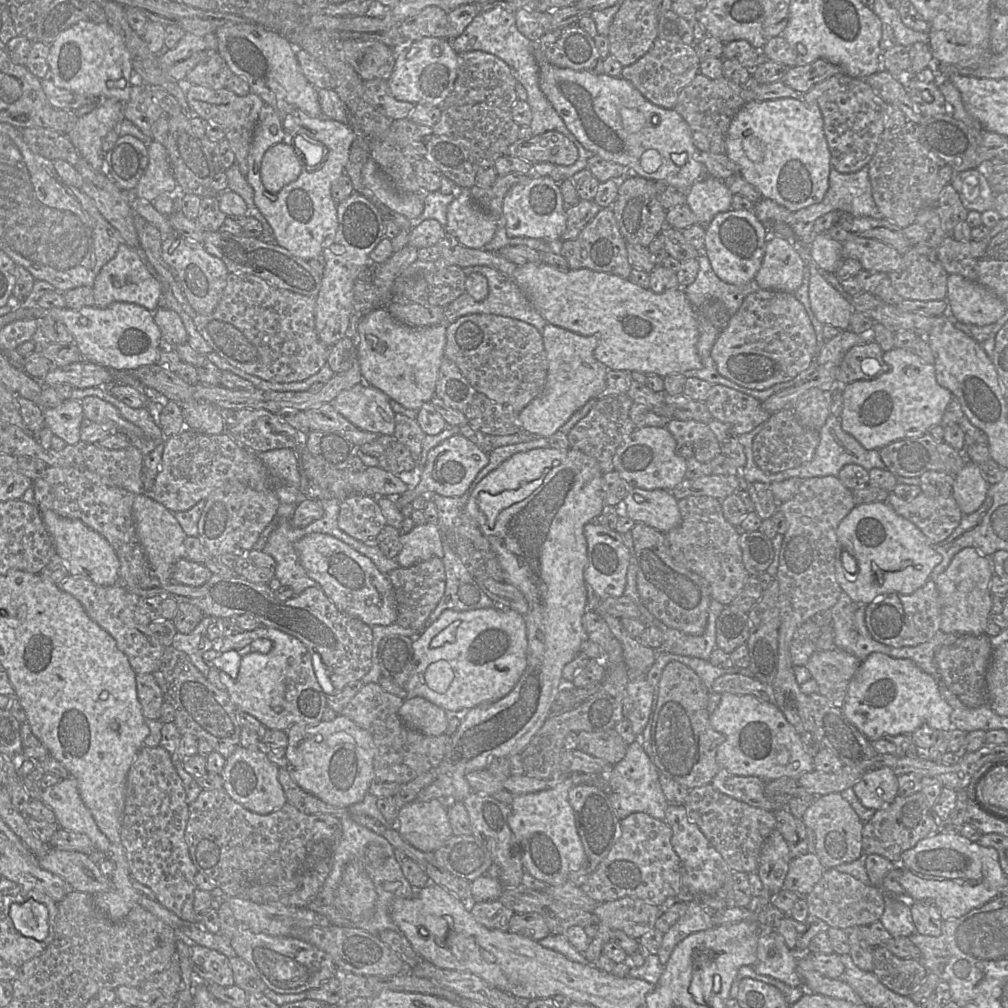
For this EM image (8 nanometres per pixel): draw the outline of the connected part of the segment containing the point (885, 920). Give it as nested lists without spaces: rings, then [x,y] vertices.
[[[885,894],[885,910],[879,920],[893,938],[911,936],[916,928],[911,916],[911,907]]]

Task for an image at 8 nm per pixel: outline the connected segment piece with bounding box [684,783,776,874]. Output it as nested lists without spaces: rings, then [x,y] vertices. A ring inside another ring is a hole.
[[[711,783],[692,788],[684,802],[689,819],[722,855],[733,872],[757,871],[761,847],[776,828],[775,812],[751,806],[716,790]]]

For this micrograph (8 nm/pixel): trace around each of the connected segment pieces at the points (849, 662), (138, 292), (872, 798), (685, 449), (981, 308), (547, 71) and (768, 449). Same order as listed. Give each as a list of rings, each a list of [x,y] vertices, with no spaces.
[[[835,648],[827,651],[816,650],[805,667],[818,684],[817,693],[834,707],[841,709],[848,685],[860,663],[855,656]]]
[[[121,244],[115,257],[102,267],[95,278],[92,289],[97,308],[105,308],[114,302],[124,302],[137,304],[154,312],[158,308],[161,295],[159,282],[147,271],[136,249],[126,244]]]
[[[886,766],[872,768],[852,789],[864,807],[877,811],[888,807],[898,796],[897,776]]]
[[[677,419],[669,420],[667,429],[676,441],[676,451],[684,459],[695,458],[701,463],[708,463],[720,454],[720,447],[716,436],[707,424],[694,420],[681,421]]]
[[[957,274],[948,275],[946,302],[954,318],[965,325],[995,324],[1007,309],[989,289]]]
[[[537,46],[535,59],[540,90],[585,149],[624,166],[627,174],[666,181],[683,192],[709,176],[705,166],[695,158],[698,149],[689,125],[674,109],[651,103],[621,76],[553,66],[542,57]]]
[[[792,409],[771,414],[752,443],[753,458],[763,471],[778,473],[797,468],[810,462],[819,445],[819,431],[804,428],[796,419]]]

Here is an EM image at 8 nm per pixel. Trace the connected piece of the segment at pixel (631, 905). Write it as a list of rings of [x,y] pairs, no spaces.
[[[634,897],[599,902],[593,913],[598,918],[598,931],[591,939],[584,956],[594,964],[602,953],[603,946],[611,941],[613,930],[622,930],[628,936],[639,939],[655,929],[655,922],[662,914],[661,907]]]

